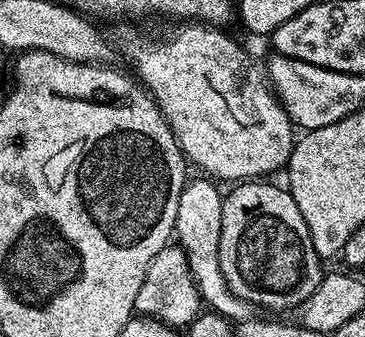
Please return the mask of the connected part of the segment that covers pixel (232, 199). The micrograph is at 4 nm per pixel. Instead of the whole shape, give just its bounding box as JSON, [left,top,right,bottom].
[220,181,322,309]

